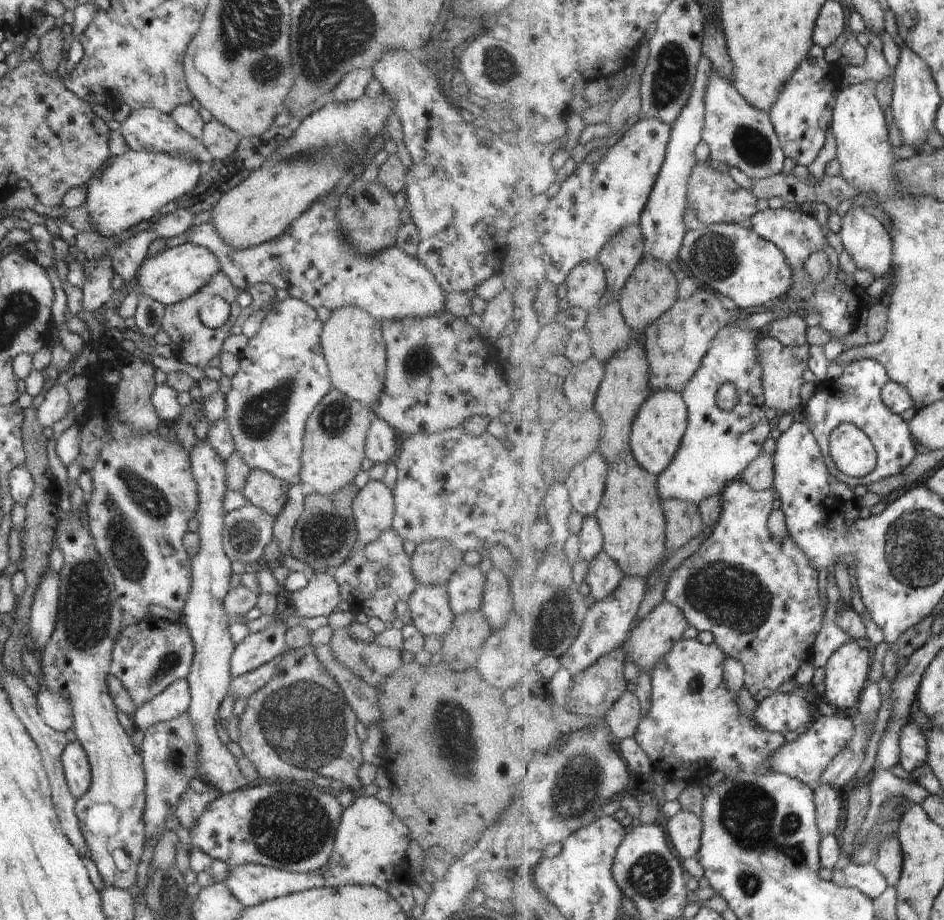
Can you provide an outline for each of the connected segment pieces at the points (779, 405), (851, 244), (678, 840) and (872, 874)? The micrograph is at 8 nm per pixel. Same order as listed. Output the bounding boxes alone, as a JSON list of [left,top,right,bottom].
[[758,332,811,415],[839,207,894,278],[666,809,705,861],[831,860,890,899]]

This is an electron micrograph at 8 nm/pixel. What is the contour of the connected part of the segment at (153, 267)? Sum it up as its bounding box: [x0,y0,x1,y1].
[136,242,222,307]

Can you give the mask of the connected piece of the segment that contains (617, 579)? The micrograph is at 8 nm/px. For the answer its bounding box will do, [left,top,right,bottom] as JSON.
[586,550,625,602]

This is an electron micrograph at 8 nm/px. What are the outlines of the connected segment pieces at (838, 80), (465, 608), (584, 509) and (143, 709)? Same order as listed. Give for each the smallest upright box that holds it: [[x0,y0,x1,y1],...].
[[771,45,844,166],[445,564,485,616],[566,450,610,516],[133,679,191,729]]

